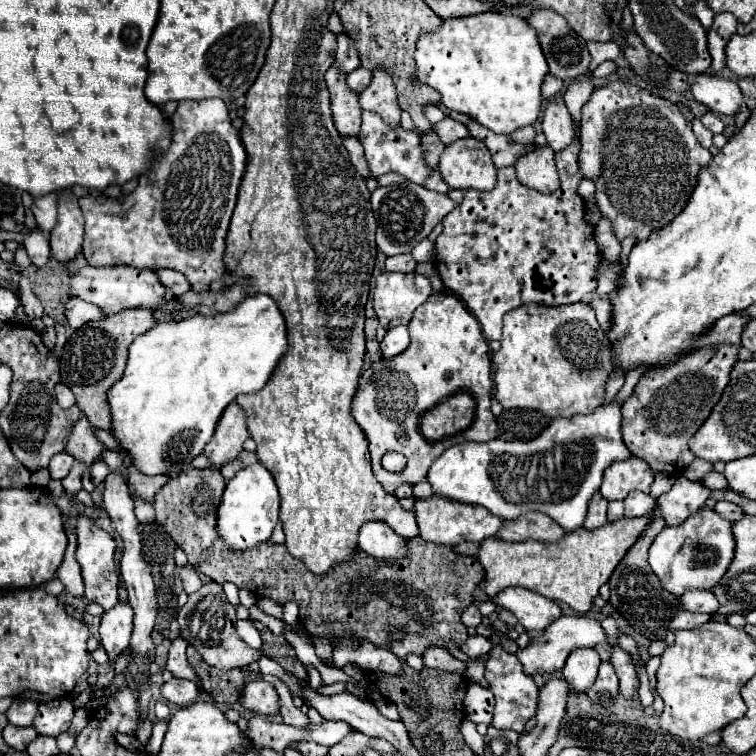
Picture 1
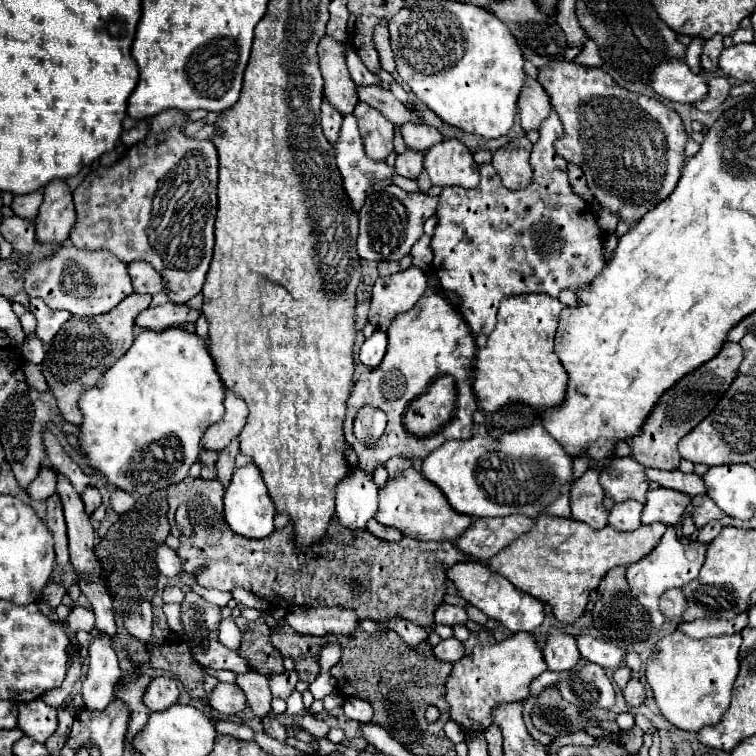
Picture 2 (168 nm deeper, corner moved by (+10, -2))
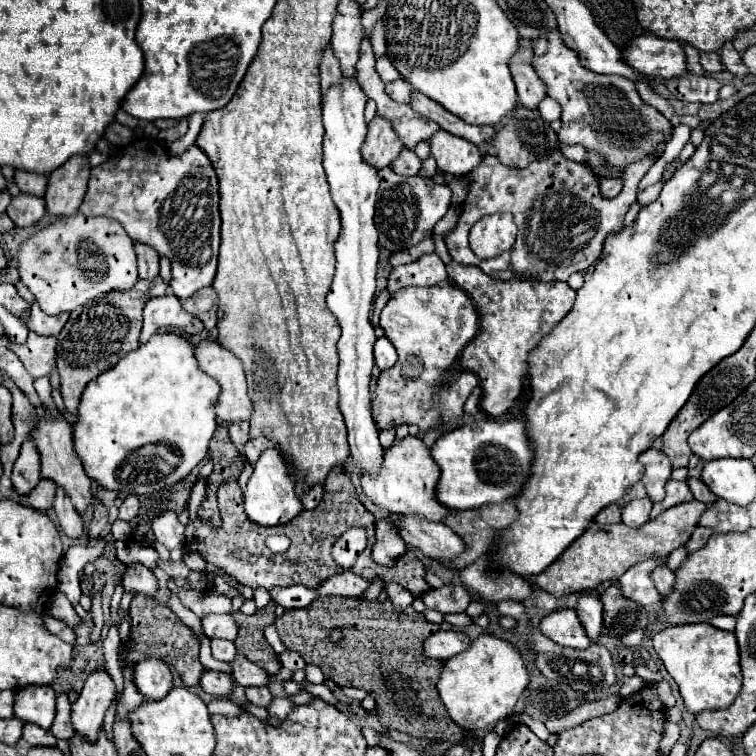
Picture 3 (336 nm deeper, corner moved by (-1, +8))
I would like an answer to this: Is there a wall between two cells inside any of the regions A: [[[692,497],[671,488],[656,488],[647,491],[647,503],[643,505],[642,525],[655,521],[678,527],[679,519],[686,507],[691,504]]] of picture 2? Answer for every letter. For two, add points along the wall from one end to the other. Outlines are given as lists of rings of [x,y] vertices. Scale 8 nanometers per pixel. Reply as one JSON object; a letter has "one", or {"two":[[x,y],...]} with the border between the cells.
{"A":"one"}

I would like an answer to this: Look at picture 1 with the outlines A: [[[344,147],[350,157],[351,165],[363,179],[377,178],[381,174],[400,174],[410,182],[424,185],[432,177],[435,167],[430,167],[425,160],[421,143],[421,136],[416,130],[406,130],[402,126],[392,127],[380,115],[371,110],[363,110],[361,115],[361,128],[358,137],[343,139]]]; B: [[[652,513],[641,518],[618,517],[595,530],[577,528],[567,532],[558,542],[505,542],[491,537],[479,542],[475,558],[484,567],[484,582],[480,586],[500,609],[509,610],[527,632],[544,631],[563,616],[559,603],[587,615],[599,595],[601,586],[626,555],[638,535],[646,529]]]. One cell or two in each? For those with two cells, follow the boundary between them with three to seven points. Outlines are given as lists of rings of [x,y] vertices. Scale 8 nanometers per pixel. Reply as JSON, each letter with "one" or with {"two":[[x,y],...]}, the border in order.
{"A":{"two":[[358,137],[365,157],[372,176]]},"B":{"two":[[491,599],[506,587],[518,586],[535,591],[558,603]]}}

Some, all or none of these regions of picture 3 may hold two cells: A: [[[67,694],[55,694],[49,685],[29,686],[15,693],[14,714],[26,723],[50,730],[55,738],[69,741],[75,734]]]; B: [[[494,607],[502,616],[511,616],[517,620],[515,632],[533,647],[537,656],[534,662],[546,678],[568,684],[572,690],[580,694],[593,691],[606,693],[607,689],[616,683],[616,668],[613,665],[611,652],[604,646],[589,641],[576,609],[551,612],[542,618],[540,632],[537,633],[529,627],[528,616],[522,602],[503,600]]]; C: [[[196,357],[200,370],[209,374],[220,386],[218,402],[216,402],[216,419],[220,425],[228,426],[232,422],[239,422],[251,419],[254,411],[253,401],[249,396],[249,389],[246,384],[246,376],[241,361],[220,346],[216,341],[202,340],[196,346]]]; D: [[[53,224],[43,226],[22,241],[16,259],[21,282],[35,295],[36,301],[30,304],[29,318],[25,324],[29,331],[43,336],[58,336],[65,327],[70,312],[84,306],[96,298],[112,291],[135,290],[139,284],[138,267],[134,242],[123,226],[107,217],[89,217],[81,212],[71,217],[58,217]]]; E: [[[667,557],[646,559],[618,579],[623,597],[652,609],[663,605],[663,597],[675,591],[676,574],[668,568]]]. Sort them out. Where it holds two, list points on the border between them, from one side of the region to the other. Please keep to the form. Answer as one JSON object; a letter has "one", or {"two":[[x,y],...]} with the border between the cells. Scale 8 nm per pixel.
{"A":{"two":[[56,695],[54,720],[50,725],[50,729]]},"B":{"two":[[539,632],[560,645],[575,649],[584,649],[591,644]]},"C":"one","D":{"two":[[35,301],[44,312],[50,314],[69,313]]},"E":{"two":[[665,565],[657,567],[651,573],[651,580],[655,588],[664,596]]}}

